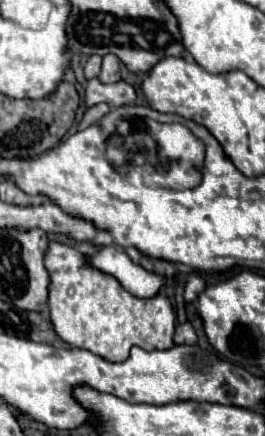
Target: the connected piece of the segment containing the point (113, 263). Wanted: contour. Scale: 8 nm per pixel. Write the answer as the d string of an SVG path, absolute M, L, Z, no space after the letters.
M105 246L97 254L89 256L89 264L105 274L115 276L121 282L121 286L137 298L151 298L165 284L163 276L141 268L115 246Z

